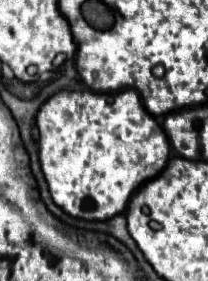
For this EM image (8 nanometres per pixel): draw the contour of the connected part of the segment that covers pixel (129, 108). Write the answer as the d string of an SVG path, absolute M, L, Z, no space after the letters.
M88 90L86 92L58 92L40 108L40 112L36 116L36 124L38 124L38 132L40 132L40 162L42 162L42 170L44 170L48 188L50 188L50 196L56 206L60 206L66 214L70 214L74 218L108 220L112 216L122 214L128 208L128 202L134 196L134 192L138 192L138 188L142 184L152 180L162 170L162 166L166 166L166 162L170 158L170 140L166 140L166 132L162 132L162 126L146 112L142 98L134 90L108 92L108 94L96 94L96 92L88 92Z

